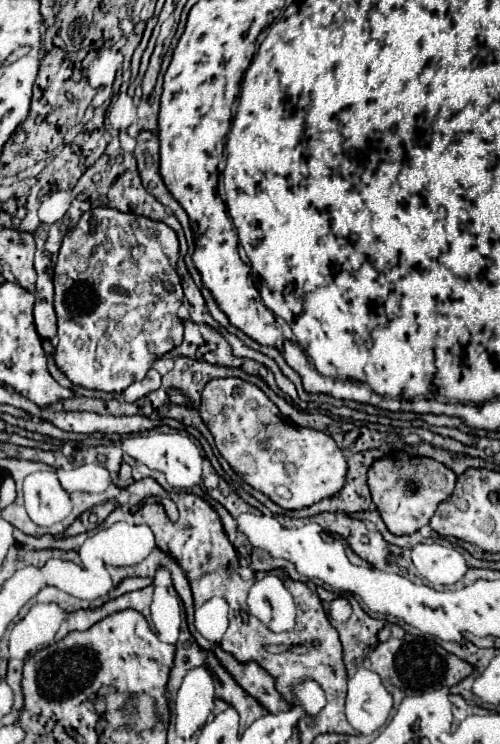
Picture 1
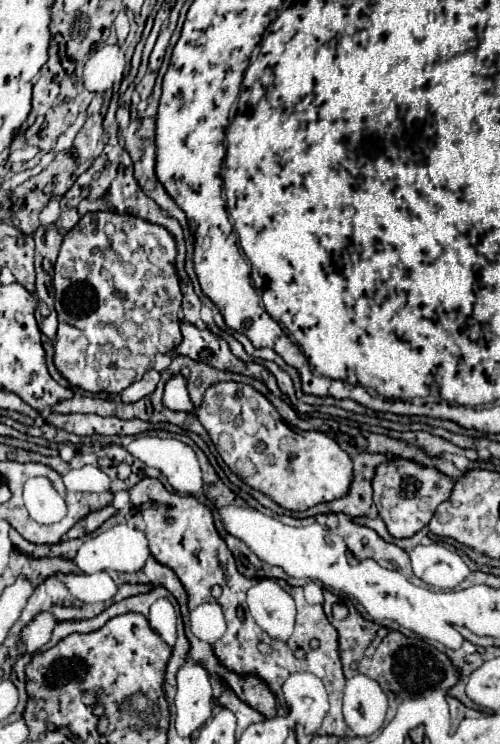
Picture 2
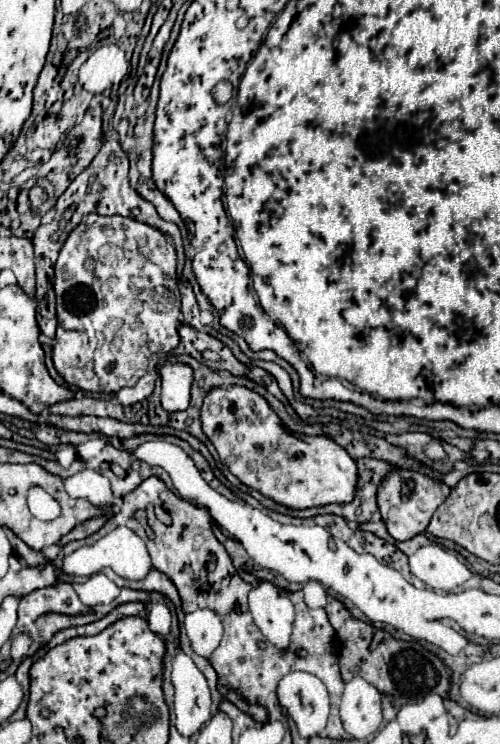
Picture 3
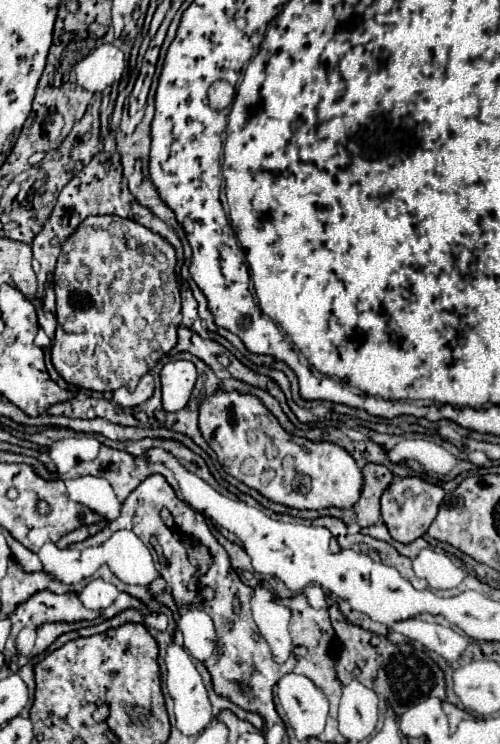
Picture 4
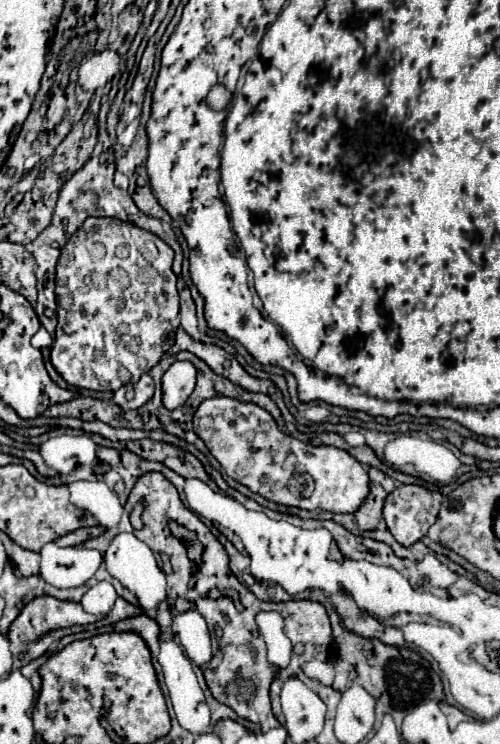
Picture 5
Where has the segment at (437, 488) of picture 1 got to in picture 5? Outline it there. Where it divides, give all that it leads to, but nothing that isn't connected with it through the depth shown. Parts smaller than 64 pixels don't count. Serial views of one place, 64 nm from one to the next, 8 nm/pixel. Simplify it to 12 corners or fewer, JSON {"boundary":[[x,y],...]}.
{"boundary":[[424,486],[388,494],[390,534],[412,546],[426,536],[442,494]]}

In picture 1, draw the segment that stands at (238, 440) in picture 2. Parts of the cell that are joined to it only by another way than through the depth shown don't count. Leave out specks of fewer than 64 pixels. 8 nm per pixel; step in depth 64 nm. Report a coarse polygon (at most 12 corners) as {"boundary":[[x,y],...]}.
{"boundary":[[240,378],[208,382],[200,418],[252,488],[300,510],[348,464]]}

